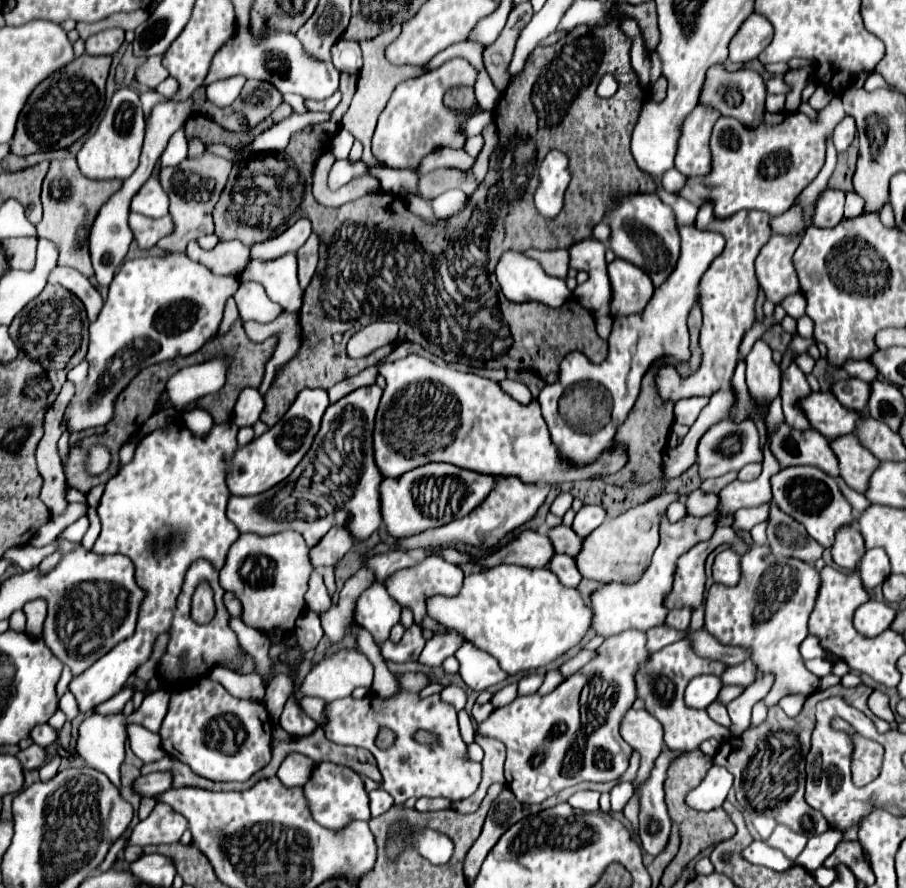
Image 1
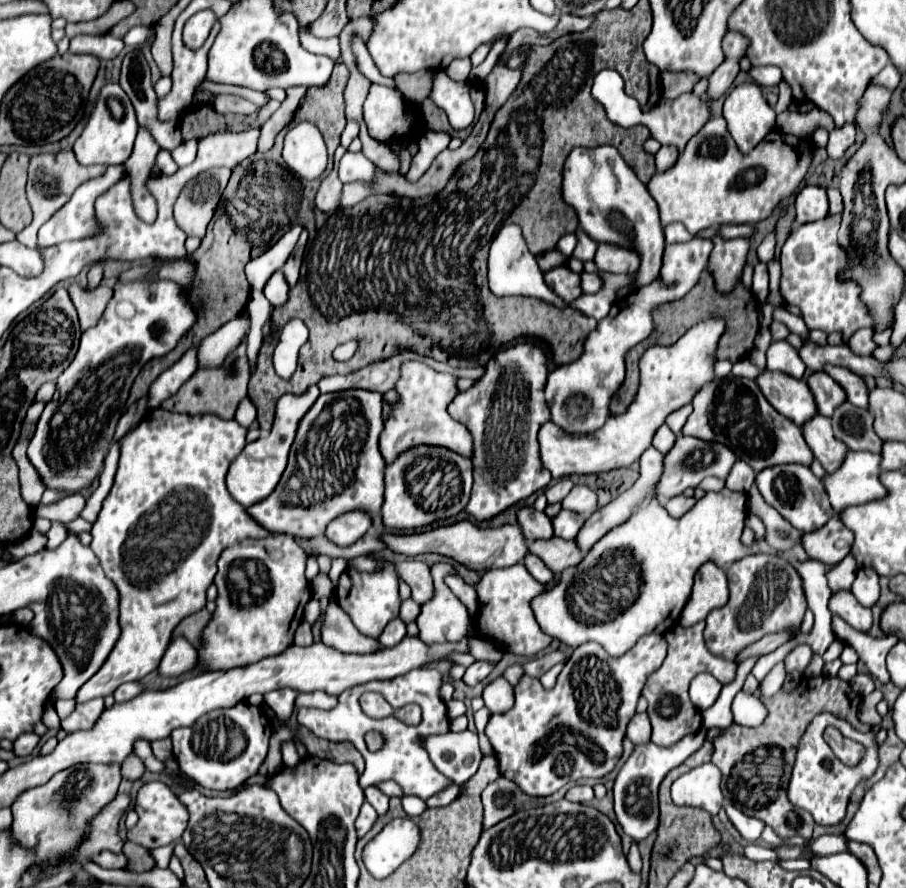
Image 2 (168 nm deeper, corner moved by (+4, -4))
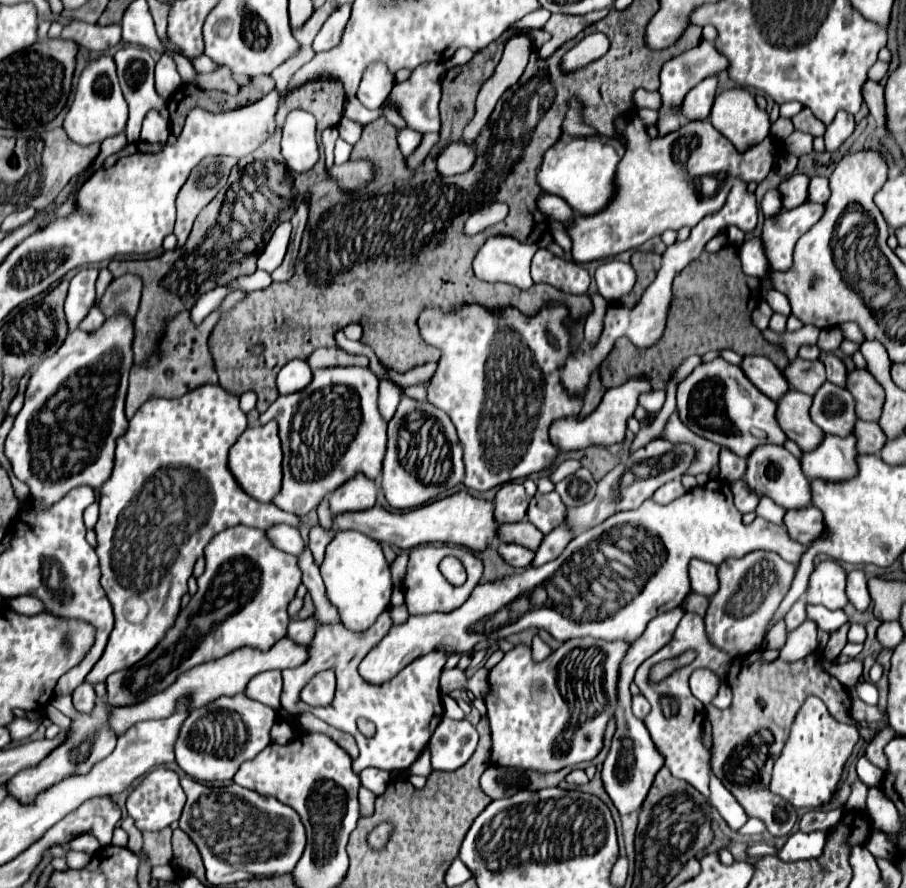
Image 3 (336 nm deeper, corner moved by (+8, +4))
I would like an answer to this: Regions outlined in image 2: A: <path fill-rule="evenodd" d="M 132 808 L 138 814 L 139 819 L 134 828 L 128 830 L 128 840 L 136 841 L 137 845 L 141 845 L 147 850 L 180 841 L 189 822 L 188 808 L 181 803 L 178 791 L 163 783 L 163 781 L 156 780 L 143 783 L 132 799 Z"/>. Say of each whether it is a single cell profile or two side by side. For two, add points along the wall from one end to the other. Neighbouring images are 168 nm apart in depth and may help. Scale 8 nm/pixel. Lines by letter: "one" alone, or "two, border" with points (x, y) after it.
A: one

